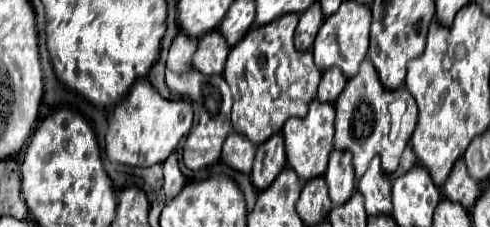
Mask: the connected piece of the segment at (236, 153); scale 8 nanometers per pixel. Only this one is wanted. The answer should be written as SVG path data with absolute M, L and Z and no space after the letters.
M238 132L228 134L224 148L222 148L222 160L228 166L232 166L240 172L250 172L254 154L256 154L256 144L250 142L244 134L238 134Z

